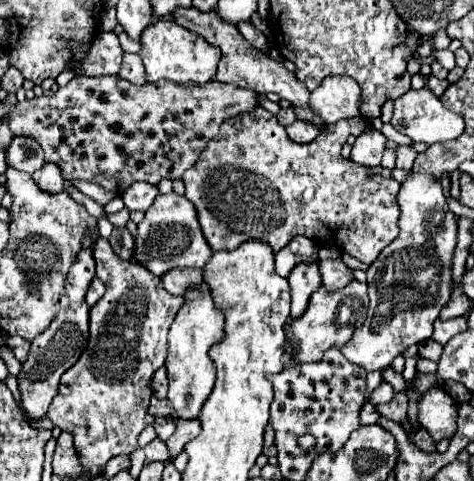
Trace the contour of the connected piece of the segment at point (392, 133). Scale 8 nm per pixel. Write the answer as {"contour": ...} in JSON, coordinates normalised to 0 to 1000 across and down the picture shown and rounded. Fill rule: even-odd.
{"contour":[[[814,256],[808,260],[804,274],[816,285],[819,291],[831,293],[842,301],[861,301],[865,304],[871,293],[857,281],[835,272],[825,256]]]}

